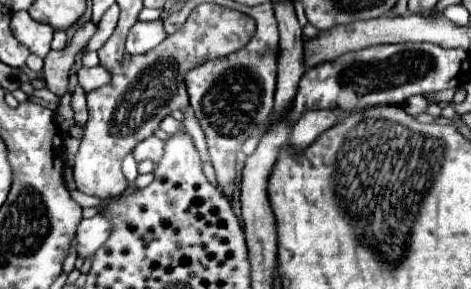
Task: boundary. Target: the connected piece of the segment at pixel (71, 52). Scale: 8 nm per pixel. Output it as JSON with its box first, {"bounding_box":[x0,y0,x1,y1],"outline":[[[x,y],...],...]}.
{"bounding_box":[41,21,95,97],"outline":[[[89,21],[85,23],[73,37],[73,41],[61,49],[61,51],[49,51],[49,55],[43,59],[43,69],[41,69],[41,77],[45,81],[45,87],[53,93],[57,93],[57,97],[63,97],[67,93],[67,85],[69,85],[69,69],[75,61],[75,55],[87,45],[87,41],[93,37],[95,33],[95,25]]]}

